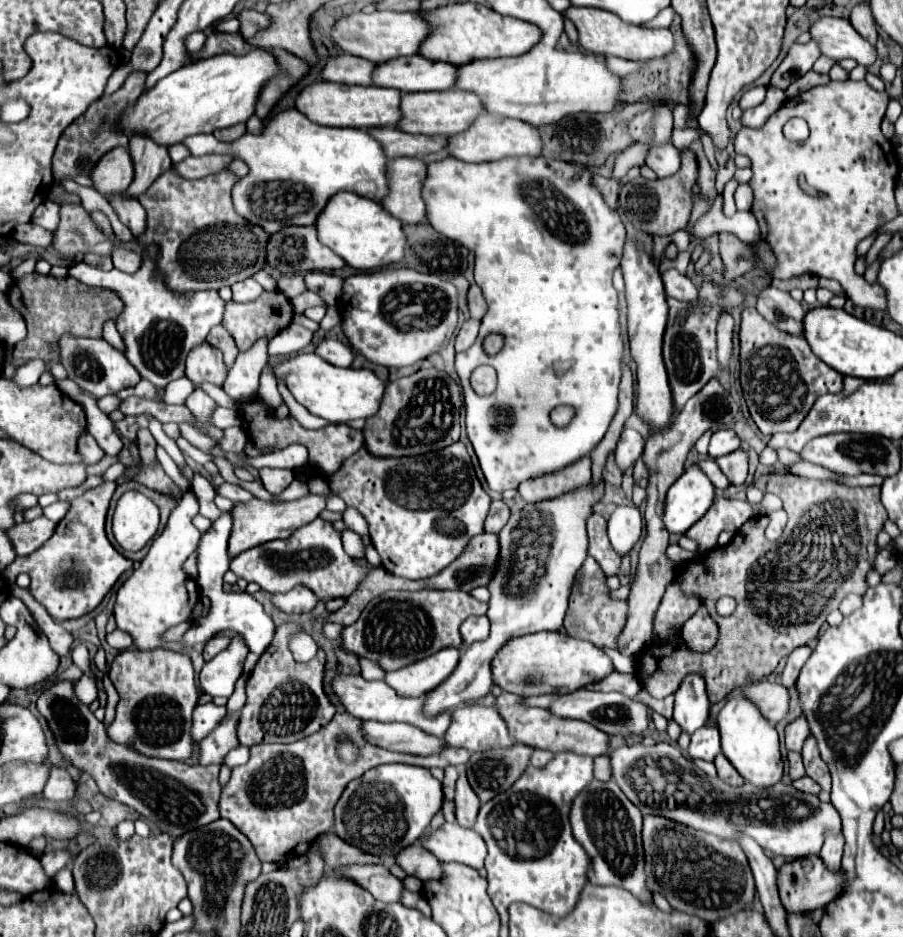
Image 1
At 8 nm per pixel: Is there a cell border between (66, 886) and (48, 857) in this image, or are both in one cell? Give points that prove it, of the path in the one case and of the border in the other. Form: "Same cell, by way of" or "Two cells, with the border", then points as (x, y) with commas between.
Two cells, with the border (52, 879), (52, 877), (55, 876), (55, 874), (57, 874), (59, 870), (62, 870), (64, 867), (67, 867), (68, 865), (71, 865)

